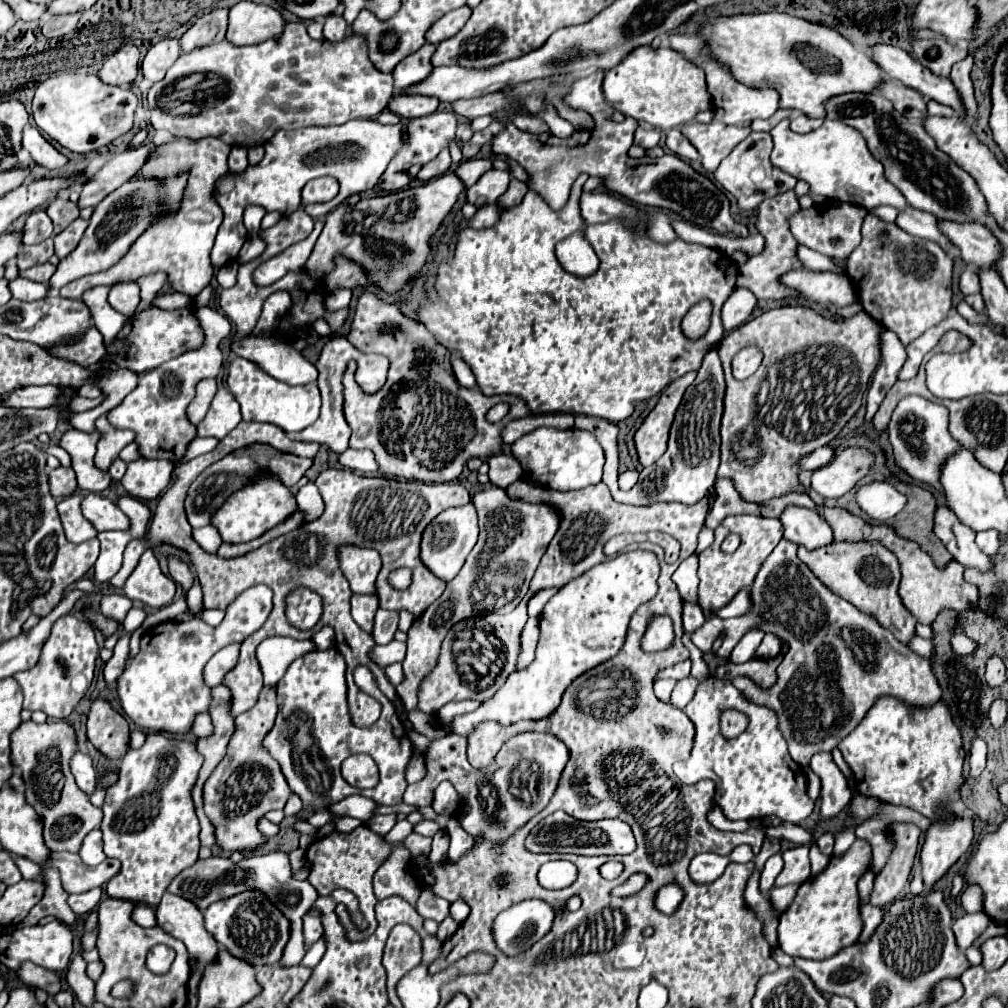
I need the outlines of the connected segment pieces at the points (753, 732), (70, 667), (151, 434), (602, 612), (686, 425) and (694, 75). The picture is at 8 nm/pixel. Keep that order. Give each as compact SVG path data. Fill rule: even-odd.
M708 677L698 685L694 699L684 711L696 727L690 759L674 765L674 775L684 785L712 779L716 783L716 803L730 821L752 821L766 815L778 815L788 823L802 823L810 817L814 801L806 793L806 775L802 775L800 767L792 761L788 743L778 727L778 717L770 707L752 703L730 681ZM724 709L738 709L750 717L748 729L736 739L726 739L720 733L718 713Z
M62 615L58 621L54 621L52 635L42 649L38 665L14 675L24 691L24 709L44 711L54 719L66 719L94 679L94 663L98 653L100 645L94 629L90 629L90 623L74 619L72 615Z
M198 307L196 317L200 319L205 335L202 347L186 351L180 359L142 375L136 389L124 397L124 403L120 403L114 411L108 411L106 415L114 427L130 429L136 433L134 441L138 445L138 453L146 459L166 459L170 463L176 463L184 457L186 447L192 439L196 439L196 427L186 417L186 407L196 395L196 383L204 377L216 377L222 367L224 357L219 344L231 335L230 321L210 307ZM182 359L188 359L186 365L174 369L178 367L178 363L182 363Z
M630 551L598 563L590 571L572 579L546 603L540 615L540 639L530 667L512 673L506 685L474 713L458 717L452 725L454 733L470 735L482 721L496 721L506 727L524 719L538 721L552 715L558 709L566 687L576 677L612 659L620 651L626 641L632 613L658 591L658 573L660 567L654 553Z
M710 349L704 355L702 367L698 369L698 377L686 389L686 395L676 411L666 453L652 467L646 467L644 473L640 473L638 483L630 491L620 491L618 485L619 453L616 437L618 437L619 428L604 419L590 419L588 415L578 415L576 427L590 431L604 449L606 463L604 463L602 481L608 483L608 489L614 501L626 503L626 505L652 505L658 501L680 501L680 503L700 501L706 495L706 491L714 485L716 471L720 465L720 419L724 409L724 403L722 403L724 391L726 391L726 385L724 385L724 373L718 359L718 351Z
M636 47L618 67L606 71L602 89L606 101L624 117L634 117L638 123L644 121L660 131L690 123L698 111L710 109L704 71L668 47Z

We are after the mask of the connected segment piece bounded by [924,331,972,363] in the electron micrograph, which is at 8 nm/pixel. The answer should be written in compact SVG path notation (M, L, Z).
M948 331L940 341L938 341L938 345L926 355L926 359L924 359L924 363L930 359L930 355L934 355L934 353L958 353L960 351L960 347L958 347L958 343L961 341L962 351L966 351L972 345L970 339L966 339L966 335L962 335L962 333L958 333L958 331Z

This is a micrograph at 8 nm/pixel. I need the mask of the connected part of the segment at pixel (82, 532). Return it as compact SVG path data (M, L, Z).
M76 491L74 495L70 495L58 503L58 513L60 513L60 521L64 525L66 539L74 544L88 541L98 534L94 525L90 521L86 521L80 511L82 499L84 499L84 493Z

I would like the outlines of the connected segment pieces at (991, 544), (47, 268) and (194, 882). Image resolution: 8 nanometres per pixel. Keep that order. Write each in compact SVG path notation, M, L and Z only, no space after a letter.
M984 531L984 533L978 533L976 535L976 545L982 549L982 553L986 553L986 555L996 555L996 551L998 551L998 531Z
M50 262L42 263L42 265L36 265L36 267L30 267L26 271L20 271L22 277L28 277L32 281L42 281L42 283L48 283L50 278L54 274L56 266Z
M278 851L278 853L268 853L268 855L252 855L252 857L244 857L238 863L232 863L228 857L210 857L204 861L198 859L196 865L182 871L168 887L170 893L192 901L200 911L206 911L208 905L212 905L214 901L228 899L232 895L238 895L250 889L252 891L260 889L266 895L266 899L270 899L282 911L282 915L286 915L286 919L290 919L290 939L284 947L280 965L282 967L300 965L306 953L304 935L302 935L302 915L312 907L314 899L318 899L318 893L308 881L292 879L292 869L290 869L290 861L286 853Z

